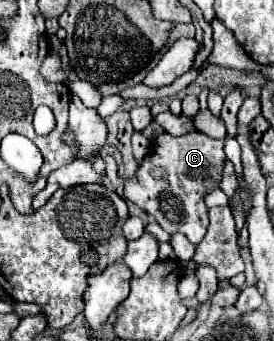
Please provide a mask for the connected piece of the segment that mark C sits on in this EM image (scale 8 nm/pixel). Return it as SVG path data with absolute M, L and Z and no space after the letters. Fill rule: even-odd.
M190 132L180 138L174 138L170 134L158 136L152 142L152 148L142 166L138 168L136 178L128 180L128 184L124 186L124 198L138 204L154 218L156 212L164 212L162 228L166 232L182 232L192 244L200 244L208 228L204 196L220 184L220 172L226 160L222 148L224 140L212 140L202 132ZM168 196L172 196L176 202L164 200Z

